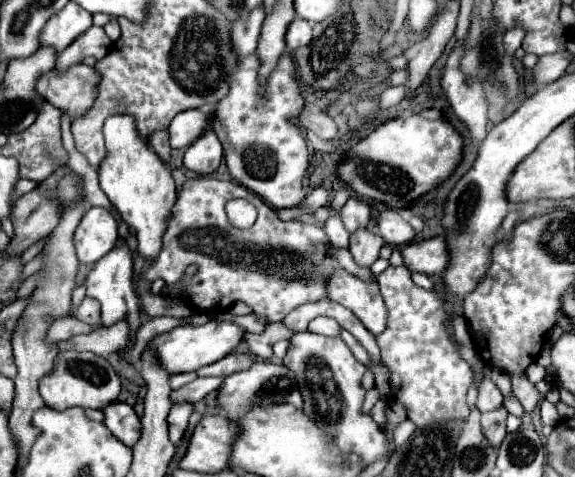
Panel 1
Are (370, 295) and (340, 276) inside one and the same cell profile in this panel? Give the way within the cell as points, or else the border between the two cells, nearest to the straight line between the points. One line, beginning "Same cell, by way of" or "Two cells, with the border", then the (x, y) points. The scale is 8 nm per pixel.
Same cell, by way of (357, 287)

